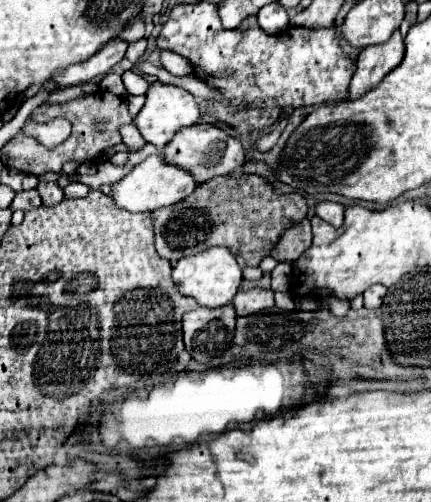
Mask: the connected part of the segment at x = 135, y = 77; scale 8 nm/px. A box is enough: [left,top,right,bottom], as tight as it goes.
[122,71,152,95]

